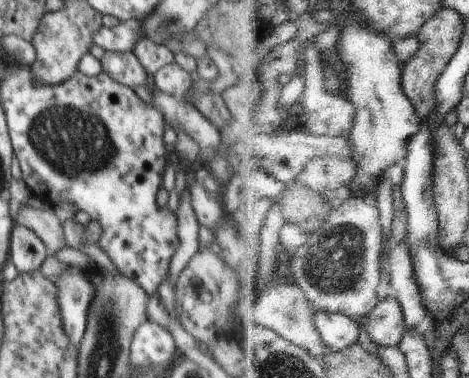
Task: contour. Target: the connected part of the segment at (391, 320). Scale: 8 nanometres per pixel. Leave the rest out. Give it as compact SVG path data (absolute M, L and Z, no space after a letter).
M389 295L379 306L363 320L363 328L379 346L399 347L408 331L406 314L401 301Z

